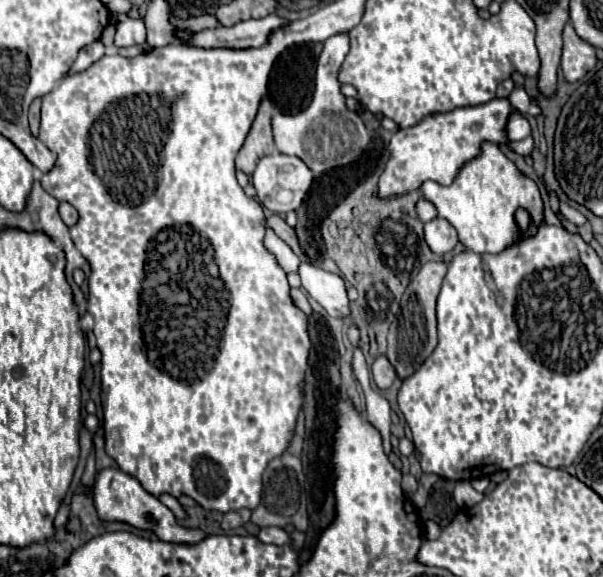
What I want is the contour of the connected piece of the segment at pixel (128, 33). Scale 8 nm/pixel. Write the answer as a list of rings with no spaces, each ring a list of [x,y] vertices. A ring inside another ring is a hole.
[[[127,17],[123,23],[117,25],[115,33],[115,45],[117,47],[129,47],[135,43],[145,43],[145,25],[143,19],[131,19]]]

